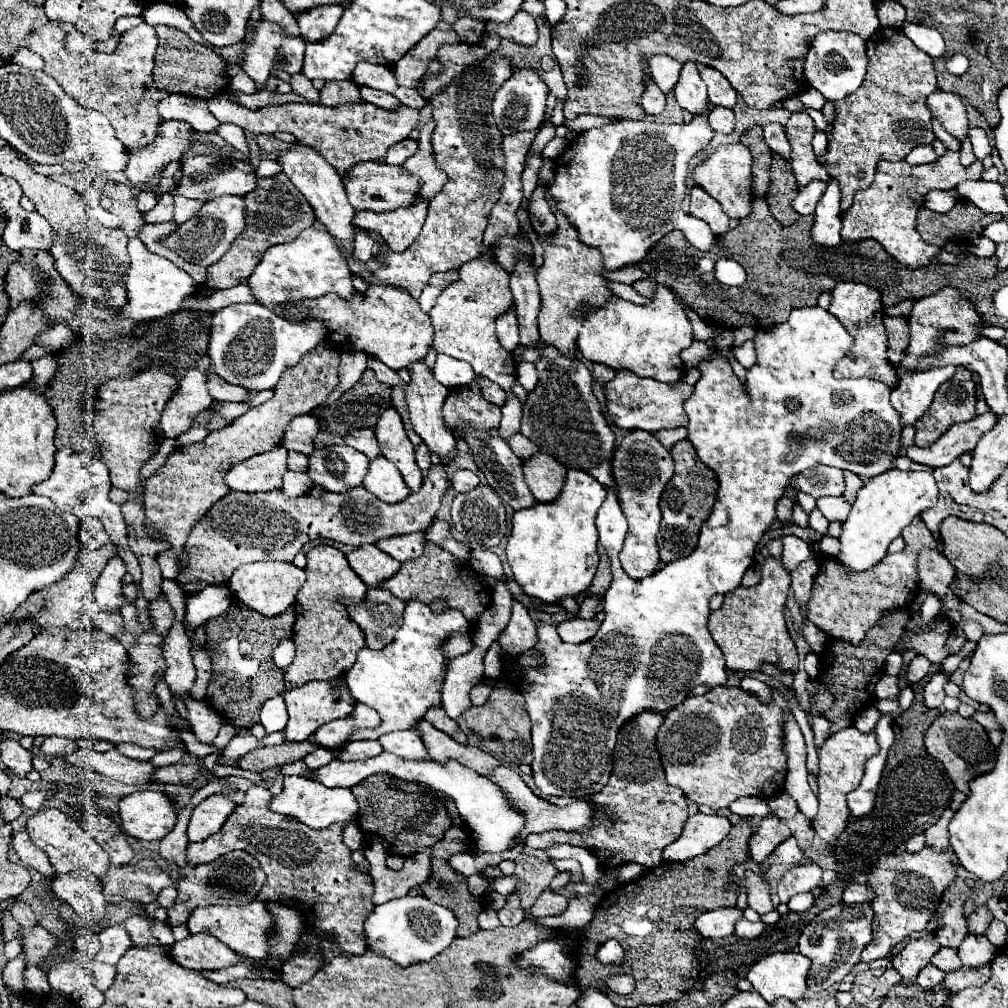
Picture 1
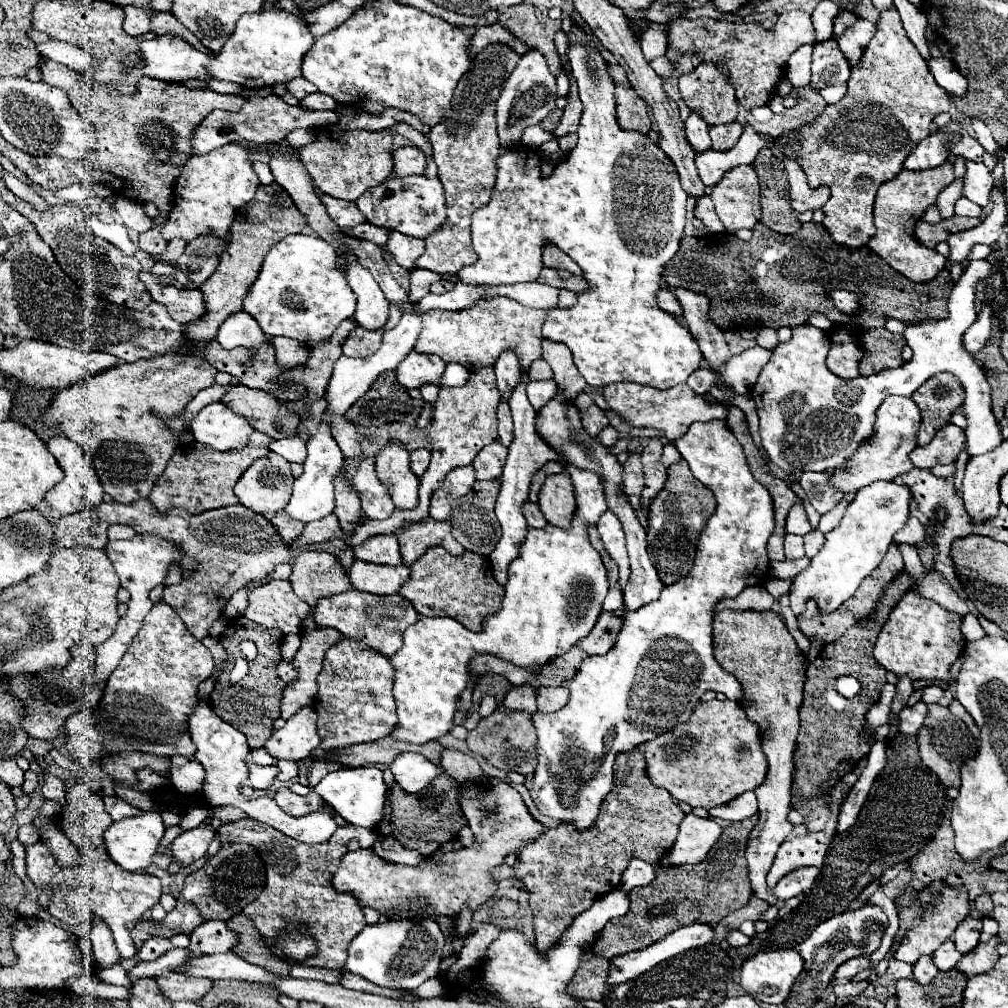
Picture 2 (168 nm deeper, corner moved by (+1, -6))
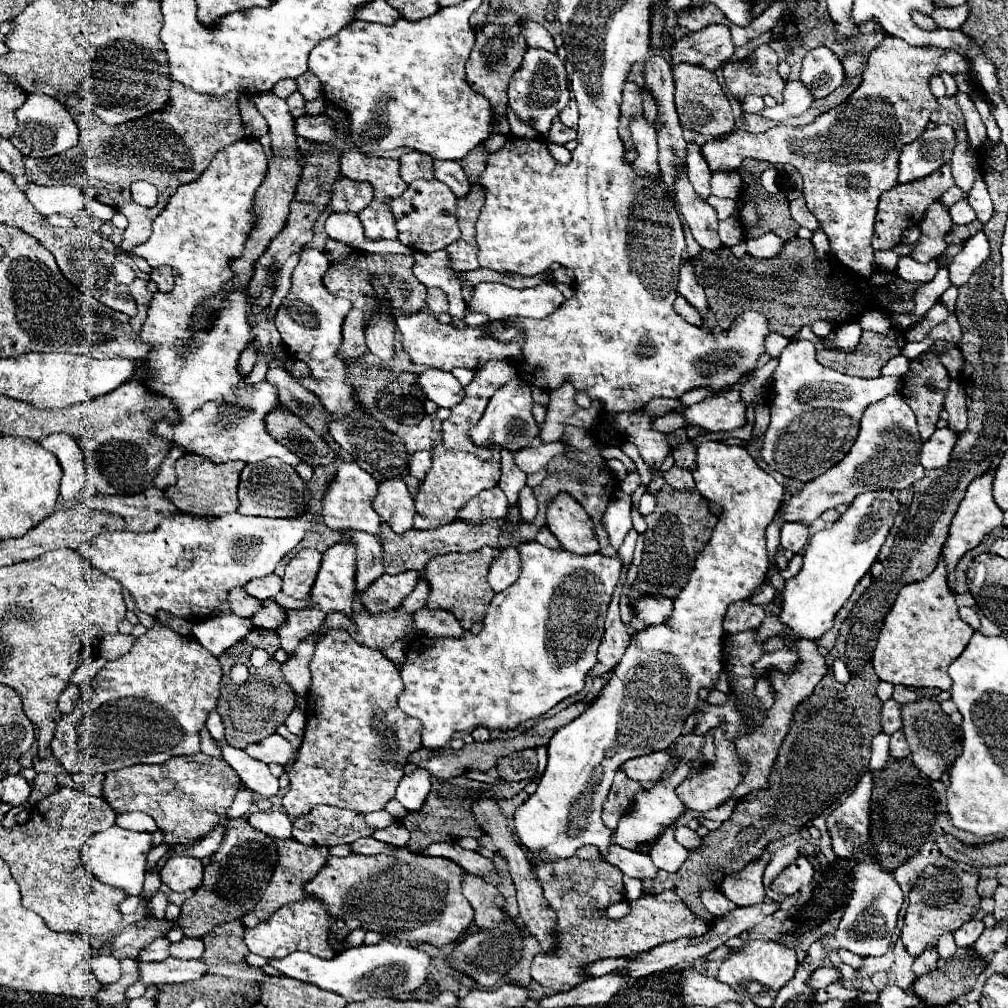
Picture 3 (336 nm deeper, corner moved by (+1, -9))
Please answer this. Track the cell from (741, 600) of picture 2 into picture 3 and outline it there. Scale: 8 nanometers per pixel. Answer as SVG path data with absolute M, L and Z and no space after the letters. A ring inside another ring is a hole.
M747 600L731 604L723 621L725 635L733 635L746 630L755 630L763 618L765 610L761 606L751 604Z

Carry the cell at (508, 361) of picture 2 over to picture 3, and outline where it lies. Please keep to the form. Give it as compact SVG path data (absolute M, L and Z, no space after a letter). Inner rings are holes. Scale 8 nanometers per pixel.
M515 378L513 382L503 386L503 390L497 390L493 394L481 420L469 430L471 442L479 448L489 448L489 450L493 446L505 448L509 452L517 452L517 450L527 448L531 444L531 440L539 434L539 426L531 414L531 408L533 408L531 386L527 386L527 382L523 382L521 378Z

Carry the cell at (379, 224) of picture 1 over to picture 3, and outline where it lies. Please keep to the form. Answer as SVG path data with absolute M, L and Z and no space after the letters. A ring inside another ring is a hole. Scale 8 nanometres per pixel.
M447 250L423 254L423 252L413 252L417 264L413 266L413 272L421 284L427 288L441 288L443 294L449 300L449 310L447 314L451 316L451 326L455 328L467 328L465 324L465 314L467 306L461 296L461 280L459 274L449 266L451 256Z

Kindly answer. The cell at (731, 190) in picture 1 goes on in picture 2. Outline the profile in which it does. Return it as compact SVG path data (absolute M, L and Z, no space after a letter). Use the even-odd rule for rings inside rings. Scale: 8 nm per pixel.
M737 165L713 187L711 198L727 233L753 229L761 219L759 181L753 165Z

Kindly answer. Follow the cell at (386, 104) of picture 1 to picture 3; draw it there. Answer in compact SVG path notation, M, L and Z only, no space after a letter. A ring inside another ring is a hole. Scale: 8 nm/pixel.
M435 162L435 178L447 184L457 198L463 198L471 192L469 176L459 162Z

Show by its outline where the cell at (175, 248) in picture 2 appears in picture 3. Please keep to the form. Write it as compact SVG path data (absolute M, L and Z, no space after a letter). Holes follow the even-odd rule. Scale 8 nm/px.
M155 268L151 272L151 280L157 284L157 290L159 292L171 292L173 288L173 274L167 270L167 268Z

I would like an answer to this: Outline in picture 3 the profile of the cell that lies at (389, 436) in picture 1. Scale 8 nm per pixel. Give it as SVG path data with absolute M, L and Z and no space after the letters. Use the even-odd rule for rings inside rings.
M401 478L381 482L379 492L371 502L371 506L379 514L381 522L389 524L395 534L403 534L413 528L413 516L415 516L413 496Z

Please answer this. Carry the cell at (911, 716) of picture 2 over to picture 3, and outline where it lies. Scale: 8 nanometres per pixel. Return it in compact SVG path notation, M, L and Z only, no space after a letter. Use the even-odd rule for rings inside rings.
M895 732L891 736L891 742L889 742L889 756L893 756L895 760L903 760L903 758L909 758L909 746L907 746L907 740L903 736L903 732Z

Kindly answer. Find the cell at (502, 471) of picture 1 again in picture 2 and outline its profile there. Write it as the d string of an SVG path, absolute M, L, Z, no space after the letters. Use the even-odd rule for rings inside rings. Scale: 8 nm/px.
M525 501L523 503L523 515L525 515L525 519L527 519L527 523L531 525L531 527L545 527L545 517L541 515L541 511L539 511L539 507L537 507L537 503L531 503L531 501Z

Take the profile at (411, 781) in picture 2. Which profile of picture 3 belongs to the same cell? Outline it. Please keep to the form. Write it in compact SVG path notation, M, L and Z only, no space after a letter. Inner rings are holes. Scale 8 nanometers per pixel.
M417 768L415 772L403 776L401 784L397 786L395 798L397 798L409 812L421 810L421 806L423 806L423 802L425 802L425 798L427 798L429 786L431 786L431 776L427 774L427 770Z

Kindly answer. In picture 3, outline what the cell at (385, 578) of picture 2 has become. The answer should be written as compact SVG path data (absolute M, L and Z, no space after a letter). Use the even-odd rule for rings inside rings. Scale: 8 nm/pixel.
M413 570L399 572L395 576L389 576L389 574L379 576L361 594L363 606L371 614L383 614L383 612L397 610L403 604L403 598L407 598L415 588L415 574L419 578L419 572L413 572Z

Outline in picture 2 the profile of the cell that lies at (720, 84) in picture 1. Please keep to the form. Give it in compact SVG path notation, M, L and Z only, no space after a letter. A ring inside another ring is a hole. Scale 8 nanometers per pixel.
M699 63L689 75L679 77L679 89L689 105L697 109L709 125L731 123L737 117L737 99L723 69L713 63Z

